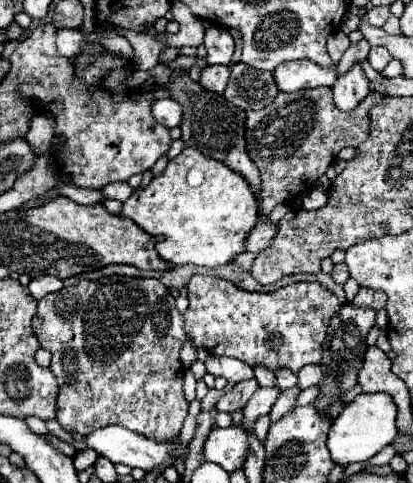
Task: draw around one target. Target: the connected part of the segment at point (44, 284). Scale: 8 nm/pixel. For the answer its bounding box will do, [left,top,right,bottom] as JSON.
[27,276,63,300]

